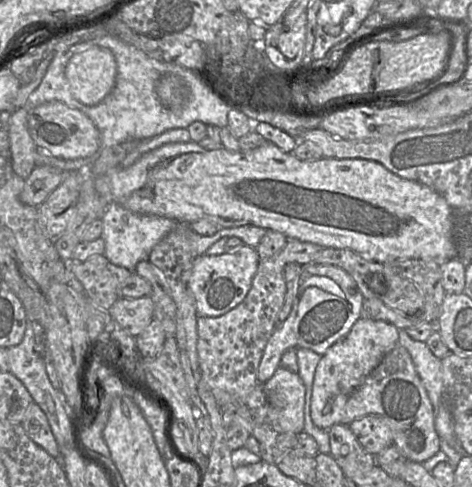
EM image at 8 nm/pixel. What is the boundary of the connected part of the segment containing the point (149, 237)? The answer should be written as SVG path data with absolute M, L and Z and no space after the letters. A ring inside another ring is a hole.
M109 204L102 218L104 256L114 265L134 270L141 261L148 258L153 247L179 224L174 220L131 212L119 204Z

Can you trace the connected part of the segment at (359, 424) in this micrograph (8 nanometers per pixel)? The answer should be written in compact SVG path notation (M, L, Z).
M380 416L357 418L348 427L366 453L378 455L393 444L393 433L386 420Z

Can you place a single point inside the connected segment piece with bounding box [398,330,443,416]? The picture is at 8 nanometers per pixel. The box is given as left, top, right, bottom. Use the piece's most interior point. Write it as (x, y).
(428, 366)

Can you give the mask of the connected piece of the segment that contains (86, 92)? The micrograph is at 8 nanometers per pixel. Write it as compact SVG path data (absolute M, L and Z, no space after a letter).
M91 47L73 55L65 69L73 97L86 106L104 100L114 87L116 73L115 57L103 47Z

